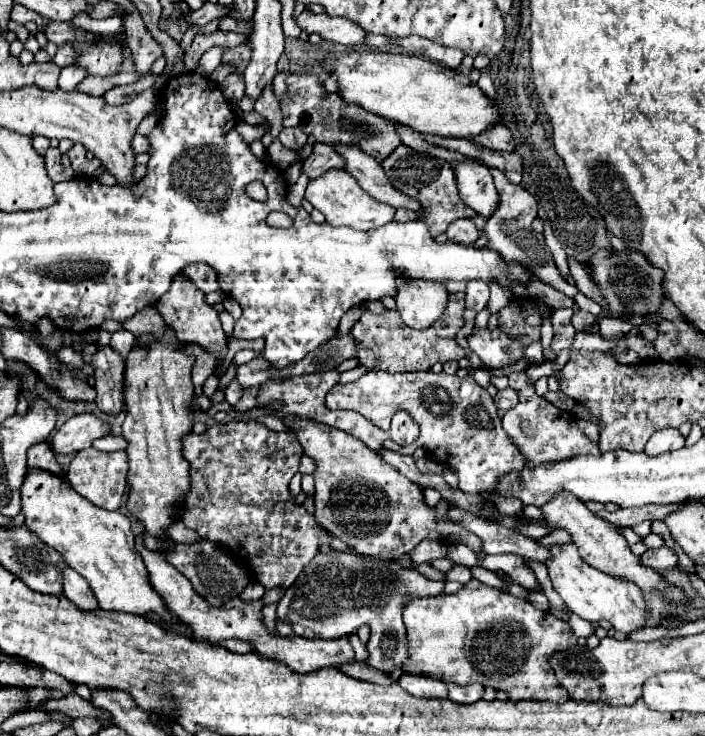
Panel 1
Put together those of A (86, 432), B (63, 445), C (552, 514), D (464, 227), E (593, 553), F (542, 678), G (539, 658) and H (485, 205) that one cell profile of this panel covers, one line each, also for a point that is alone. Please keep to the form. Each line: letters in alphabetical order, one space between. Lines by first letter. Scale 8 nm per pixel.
A B
C E
D
F G
H

